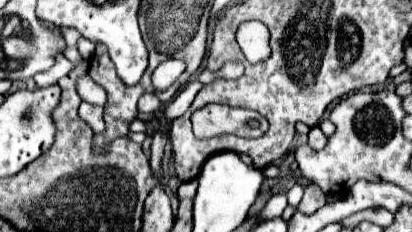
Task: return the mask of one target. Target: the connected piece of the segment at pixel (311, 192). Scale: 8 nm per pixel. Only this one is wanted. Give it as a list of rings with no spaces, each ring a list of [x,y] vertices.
[[[305,183],[305,193],[303,193],[303,199],[301,199],[299,211],[305,213],[305,215],[311,215],[319,207],[323,207],[323,191],[313,183]]]

